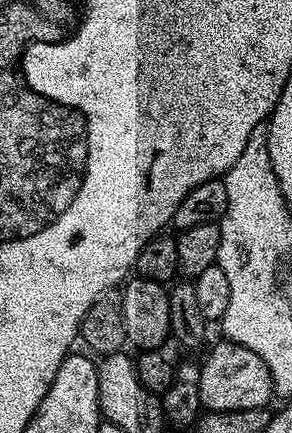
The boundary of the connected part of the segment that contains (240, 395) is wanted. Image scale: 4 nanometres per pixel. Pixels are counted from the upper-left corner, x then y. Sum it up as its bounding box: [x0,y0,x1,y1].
[200,340,274,411]

